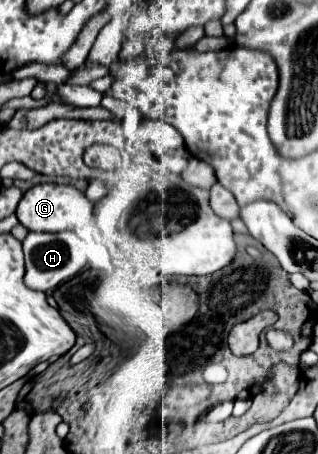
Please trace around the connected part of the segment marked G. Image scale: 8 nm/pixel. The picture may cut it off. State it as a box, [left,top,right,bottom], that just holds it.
[17,184,93,232]

